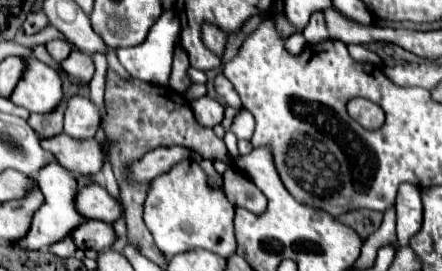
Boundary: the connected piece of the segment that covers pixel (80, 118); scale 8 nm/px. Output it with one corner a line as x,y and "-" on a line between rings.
72,95
64,115
64,133
72,139
94,139
100,127
100,113
96,105
86,99

